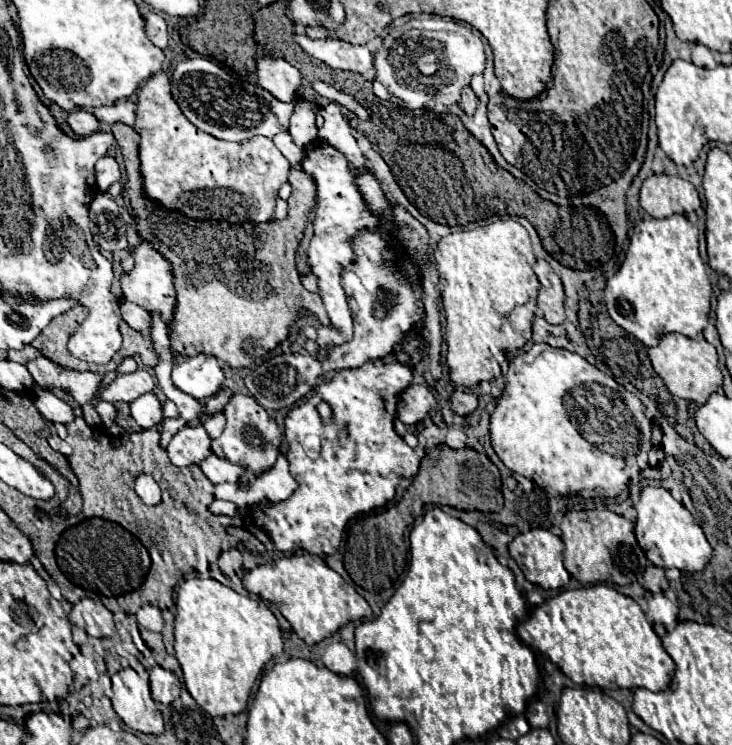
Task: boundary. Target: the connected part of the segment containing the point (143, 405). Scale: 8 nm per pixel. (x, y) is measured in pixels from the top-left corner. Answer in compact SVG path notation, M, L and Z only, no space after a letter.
M148 392L148 394L144 394L144 396L140 396L140 398L136 398L132 404L132 418L138 422L138 426L142 426L144 430L148 430L148 428L154 428L154 426L158 426L160 422L162 422L162 406L160 406L160 402L158 402L158 398L152 394L152 392Z

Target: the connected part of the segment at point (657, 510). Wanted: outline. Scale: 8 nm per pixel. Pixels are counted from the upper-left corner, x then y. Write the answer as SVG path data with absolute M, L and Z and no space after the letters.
M644 488L640 494L640 502L636 504L636 540L644 550L646 558L658 568L678 568L682 572L700 572L708 564L712 556L712 548L702 532L702 528L694 522L692 514L672 498L672 494L664 488Z

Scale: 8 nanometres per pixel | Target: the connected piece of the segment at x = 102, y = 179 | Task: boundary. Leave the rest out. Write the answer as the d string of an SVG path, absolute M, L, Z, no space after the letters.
M104 156L96 164L96 184L102 192L110 188L110 184L120 180L120 168L112 156Z

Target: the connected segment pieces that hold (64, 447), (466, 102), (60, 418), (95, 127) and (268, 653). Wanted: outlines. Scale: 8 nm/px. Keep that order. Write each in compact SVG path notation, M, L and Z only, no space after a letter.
M52 434L52 436L48 438L48 444L52 446L52 450L56 450L56 452L60 452L60 454L64 454L64 456L70 456L70 454L72 454L72 448L70 448L60 436L56 436L56 434Z
M466 86L462 90L462 100L460 100L460 106L466 110L466 114L474 114L476 112L476 106L478 106L478 98L474 94L474 90L470 86Z
M34 388L32 390L32 400L34 400L34 406L36 410L50 422L62 422L62 424L68 424L72 422L72 408L58 400L50 390L44 390L44 388Z
M76 110L68 116L68 126L78 134L78 136L90 136L100 130L100 120L88 112L88 110Z
M192 578L180 584L176 594L176 622L174 622L174 648L176 658L184 672L186 690L192 694L196 704L204 708L210 716L240 714L246 710L250 690L262 672L264 664L282 652L284 640L276 616L262 600L252 600L248 596L236 594L232 588L220 584L218 580Z

